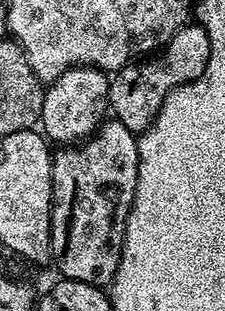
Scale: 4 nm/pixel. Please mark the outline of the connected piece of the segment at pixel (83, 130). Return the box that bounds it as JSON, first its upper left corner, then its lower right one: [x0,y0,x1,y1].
[39,67,109,145]

